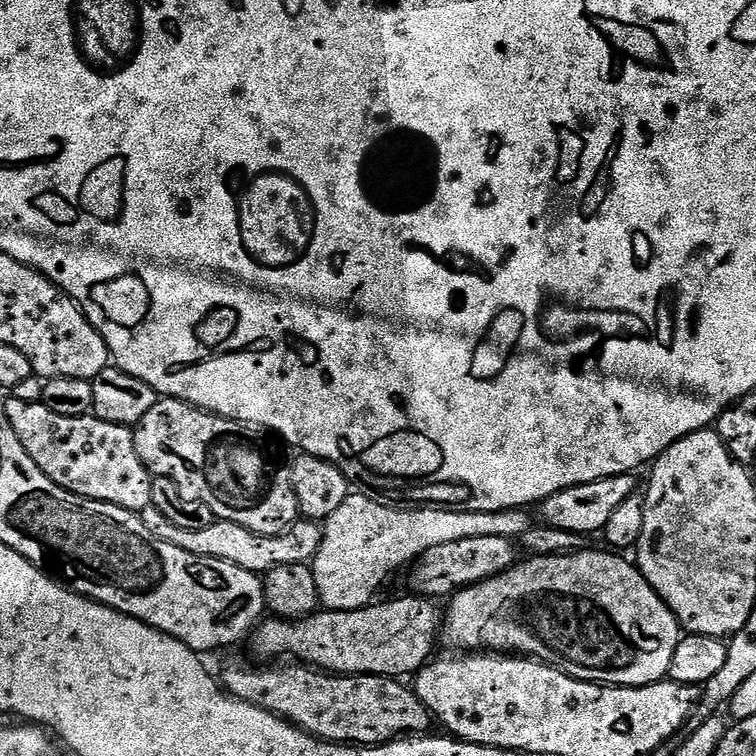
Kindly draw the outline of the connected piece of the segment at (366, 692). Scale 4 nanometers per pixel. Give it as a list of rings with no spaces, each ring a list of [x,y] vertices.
[[[276,662],[273,668],[255,668],[252,664],[232,664],[224,672],[224,680],[222,684],[231,695],[238,700],[245,700],[247,704],[256,704],[260,708],[264,708],[267,712],[272,712],[275,716],[279,716],[281,720],[288,721],[289,724],[295,724],[301,732],[316,737],[317,740],[326,740],[333,744],[347,744],[349,746],[371,746],[373,744],[386,744],[390,740],[403,737],[405,734],[424,734],[429,731],[428,728],[434,724],[434,717],[429,712],[426,705],[416,697],[415,691],[411,687],[408,688],[407,683],[401,682],[399,679],[390,676],[361,676],[359,674],[333,674],[327,670],[313,670],[304,662],[288,662],[283,668],[283,663]]]

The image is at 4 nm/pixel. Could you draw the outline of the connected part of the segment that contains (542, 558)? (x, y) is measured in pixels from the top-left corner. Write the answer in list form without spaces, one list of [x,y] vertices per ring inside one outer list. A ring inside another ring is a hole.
[[[612,550],[584,551],[533,555],[521,564],[520,561],[513,563],[511,568],[497,576],[453,591],[447,601],[448,612],[446,608],[442,620],[443,639],[445,636],[456,650],[488,650],[493,644],[496,647],[493,649],[508,654],[532,654],[536,647],[540,647],[549,661],[569,669],[577,668],[572,670],[582,674],[583,679],[605,686],[640,688],[665,679],[670,670],[670,658],[674,658],[674,650],[682,635],[676,616],[644,581],[643,574],[631,559],[623,560],[620,557],[623,555]]]

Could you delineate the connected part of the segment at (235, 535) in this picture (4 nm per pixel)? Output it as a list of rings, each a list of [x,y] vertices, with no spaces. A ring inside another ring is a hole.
[[[153,507],[143,513],[143,517],[157,536],[174,537],[175,543],[180,544],[182,550],[190,550],[190,554],[195,556],[222,558],[226,562],[234,562],[234,566],[242,566],[257,574],[263,574],[278,566],[308,564],[316,556],[320,543],[324,541],[323,527],[317,521],[307,518],[297,520],[287,532],[277,536],[263,536],[254,534],[246,530],[246,526],[240,526],[229,520],[215,520],[210,526],[206,526],[206,530],[177,529],[158,509]]]

